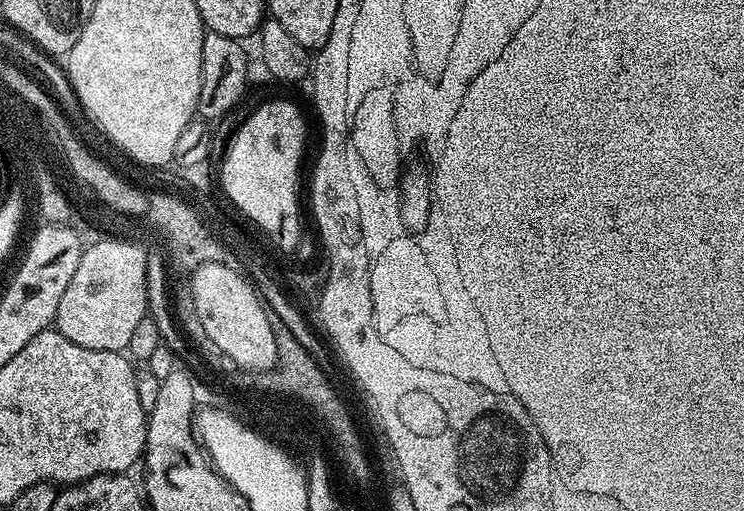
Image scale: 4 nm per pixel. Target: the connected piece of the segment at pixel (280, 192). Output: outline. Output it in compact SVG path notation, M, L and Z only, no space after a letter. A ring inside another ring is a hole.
M268 100L241 122L220 164L218 182L228 184L225 194L241 203L253 218L259 218L262 227L268 228L277 242L294 242L302 225L294 219L294 214L302 207L300 163L304 160L304 135L307 132L298 105L288 100Z

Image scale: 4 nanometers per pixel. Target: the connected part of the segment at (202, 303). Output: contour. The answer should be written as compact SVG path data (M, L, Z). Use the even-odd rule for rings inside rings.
M220 267L201 268L196 276L196 298L204 327L225 353L249 368L259 368L264 374L276 368L278 342L272 329L273 317L257 304L257 297L252 296L252 292L232 272Z

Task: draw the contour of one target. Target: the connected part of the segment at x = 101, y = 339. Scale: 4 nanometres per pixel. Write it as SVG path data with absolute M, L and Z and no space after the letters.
M100 238L97 244L83 249L78 268L70 284L63 291L62 300L58 303L58 310L54 321L57 332L61 332L70 342L78 346L86 346L86 350L110 350L124 352L130 342L138 322L149 315L147 298L147 258L148 253L142 247L131 244L128 238Z

